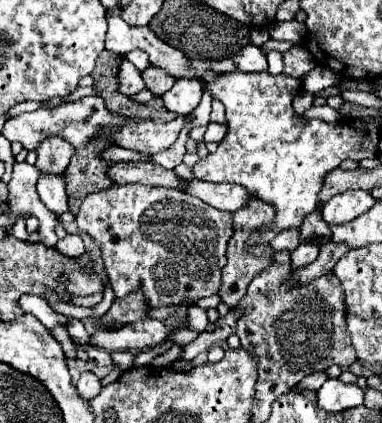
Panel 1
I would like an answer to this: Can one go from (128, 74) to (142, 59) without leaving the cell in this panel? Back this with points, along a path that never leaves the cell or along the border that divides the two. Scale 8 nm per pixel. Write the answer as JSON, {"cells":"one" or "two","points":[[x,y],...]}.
{"cells":"two","points":[[124,58],[132,62],[132,64],[134,64],[134,66],[136,66],[136,68],[138,68],[138,70],[141,71]]}

